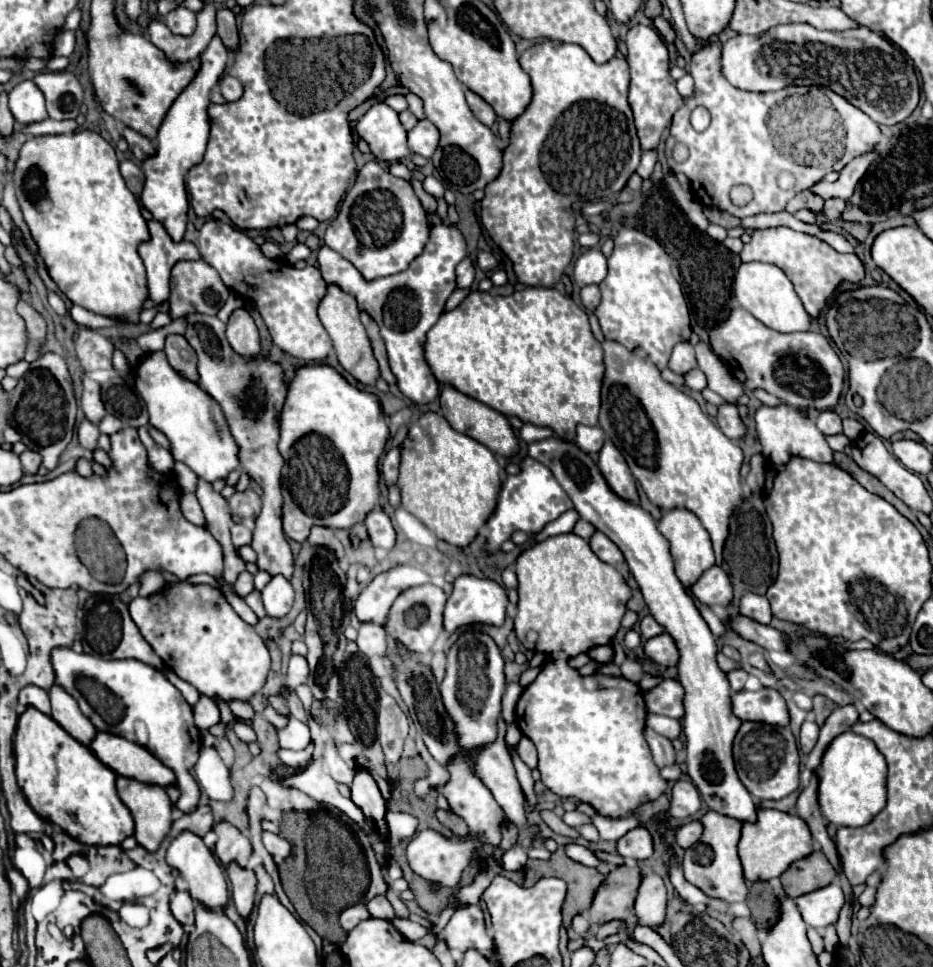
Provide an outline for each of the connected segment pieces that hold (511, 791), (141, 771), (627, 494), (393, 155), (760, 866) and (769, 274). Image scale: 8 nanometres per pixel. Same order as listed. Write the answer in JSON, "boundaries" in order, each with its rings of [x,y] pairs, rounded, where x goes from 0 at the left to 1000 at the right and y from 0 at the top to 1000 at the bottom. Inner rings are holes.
{"boundaries":[[[[536,743],[534,748],[534,765],[517,776],[510,776],[508,782],[506,782],[506,788],[508,788],[508,798],[514,802],[514,807],[523,813],[523,817],[527,819],[527,823],[532,825],[532,829],[536,831],[536,836],[540,838],[542,846],[551,852],[551,854],[562,854],[564,852],[564,838],[562,838],[562,821],[559,821],[559,815],[555,811],[555,805],[553,805],[553,798],[551,798],[551,792],[549,792],[549,786],[547,786],[547,780],[542,776],[542,760],[543,750]]],[[[105,757],[105,761],[96,769],[96,776],[109,790],[114,790],[129,802],[171,815],[189,811],[189,800],[180,792],[167,786],[156,774],[150,774],[148,769],[141,769],[139,765],[133,765],[129,761]]],[[[650,457],[647,463],[643,465],[641,484],[643,484],[645,492],[650,494],[654,507],[660,513],[665,513],[671,519],[686,521],[686,515],[682,509],[682,496],[673,484],[671,476],[667,474],[667,469],[662,467],[662,463],[656,457]]],[[[412,105],[401,108],[382,128],[382,137],[392,149],[403,165],[429,168],[439,161],[435,149],[435,134],[427,124],[427,118]]],[[[812,836],[810,850],[797,850],[791,883],[802,912],[834,908],[849,891],[866,885],[868,881],[870,881],[870,862],[866,852],[857,844],[827,836]]],[[[795,273],[789,281],[787,302],[795,319],[800,319],[806,327],[810,327],[817,335],[832,343],[864,343],[868,339],[868,325],[862,321],[862,314],[851,302],[851,296],[845,290],[845,285],[830,273]]]]}

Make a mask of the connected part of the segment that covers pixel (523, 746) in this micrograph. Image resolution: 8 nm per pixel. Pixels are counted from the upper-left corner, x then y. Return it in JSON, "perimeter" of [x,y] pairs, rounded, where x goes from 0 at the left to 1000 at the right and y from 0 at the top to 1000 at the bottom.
{"perimeter":[[[559,761],[554,772],[555,779],[559,787],[568,793],[568,795],[573,795],[577,790],[576,777],[570,768],[570,766],[564,762]]]}

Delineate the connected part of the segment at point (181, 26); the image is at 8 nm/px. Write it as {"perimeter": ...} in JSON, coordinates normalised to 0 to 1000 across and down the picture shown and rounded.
{"perimeter":[[[191,6],[189,10],[180,12],[176,21],[182,33],[191,37],[204,37],[210,31],[210,14],[197,6]]]}

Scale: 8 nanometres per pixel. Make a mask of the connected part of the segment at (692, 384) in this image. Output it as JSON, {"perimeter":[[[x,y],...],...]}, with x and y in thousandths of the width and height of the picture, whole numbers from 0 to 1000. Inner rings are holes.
{"perimeter":[[[744,381],[744,383],[733,387],[733,397],[740,403],[755,403],[757,401],[757,389],[755,389],[755,385],[750,385],[750,381]]]}

